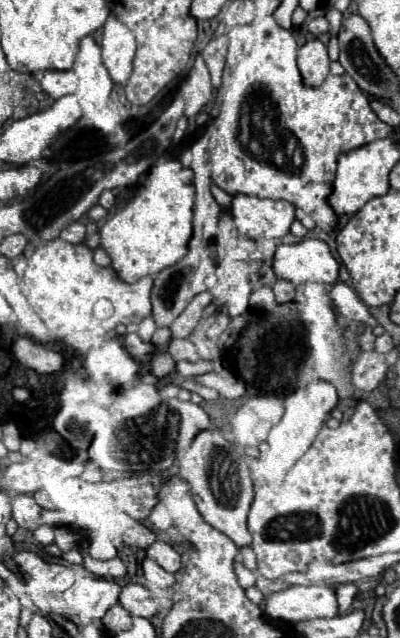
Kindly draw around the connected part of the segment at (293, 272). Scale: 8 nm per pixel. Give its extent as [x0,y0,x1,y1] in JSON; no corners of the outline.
[272,238,340,284]

